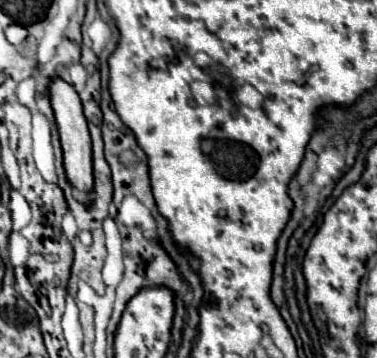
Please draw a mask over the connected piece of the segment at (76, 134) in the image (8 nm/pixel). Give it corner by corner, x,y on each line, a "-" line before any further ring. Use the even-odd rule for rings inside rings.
51,77
49,79
49,101
55,113
55,123
57,123
57,131
61,137
61,147
63,147
63,167
67,173
67,181
71,183
71,187
83,191
83,193
91,193
93,191
93,161
91,161
91,137
89,137
89,129
87,129
87,119
83,115
83,107
81,107
81,99
75,91
73,85
69,85
67,81
63,81
61,77

